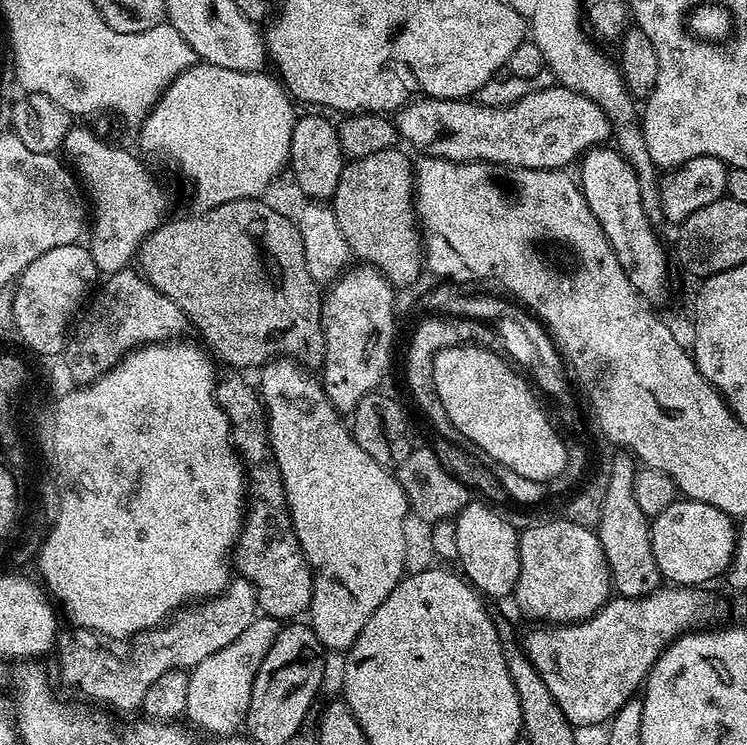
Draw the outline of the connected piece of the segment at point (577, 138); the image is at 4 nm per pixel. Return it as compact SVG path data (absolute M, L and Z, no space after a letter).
M551 86L546 89L540 89L537 92L526 94L520 100L517 100L508 107L487 108L471 99L465 98L462 100L429 100L427 98L416 98L404 105L395 113L394 123L401 141L409 140L416 148L421 148L419 151L426 156L441 156L443 160L453 160L454 162L466 162L467 164L500 164L503 168L554 168L557 170L567 169L568 163L572 159L575 161L577 157L588 151L589 148L594 148L605 143L604 140L613 135L614 129L612 121L609 120L607 114L599 108L590 98L586 98L582 94L570 91L569 88L563 86Z

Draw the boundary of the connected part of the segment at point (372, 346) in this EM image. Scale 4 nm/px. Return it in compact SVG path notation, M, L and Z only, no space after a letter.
M349 267L327 285L320 305L324 327L322 383L326 398L341 414L350 414L366 394L377 391L392 360L392 339L396 336L394 286L377 268Z

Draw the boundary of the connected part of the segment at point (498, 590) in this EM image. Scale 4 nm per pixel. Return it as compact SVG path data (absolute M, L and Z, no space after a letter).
M477 502L468 503L454 517L454 521L457 528L458 564L464 567L462 572L468 583L485 597L493 596L496 600L503 596L511 597L515 593L520 573L518 528L506 517L499 516L494 509Z

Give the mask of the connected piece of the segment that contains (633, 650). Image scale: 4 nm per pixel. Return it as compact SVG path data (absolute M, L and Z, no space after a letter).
M661 586L657 588L655 592L651 592L649 596L631 597L617 595L615 598L609 599L607 604L603 604L589 620L583 620L577 624L533 627L536 629L534 629L525 640L522 640L522 647L530 658L534 670L538 670L538 674L542 674L542 682L546 682L546 690L550 690L550 694L554 694L554 702L558 702L562 714L566 714L566 718L572 725L577 729L592 728L595 724L604 726L607 725L614 714L618 714L618 710L622 710L622 706L627 700L633 699L634 694L641 691L642 685L648 679L648 672L654 666L654 662L673 640L679 640L681 636L687 636L688 633L693 630L704 630L717 623L716 616L722 615L724 608L710 593L704 591L708 590L700 586Z

